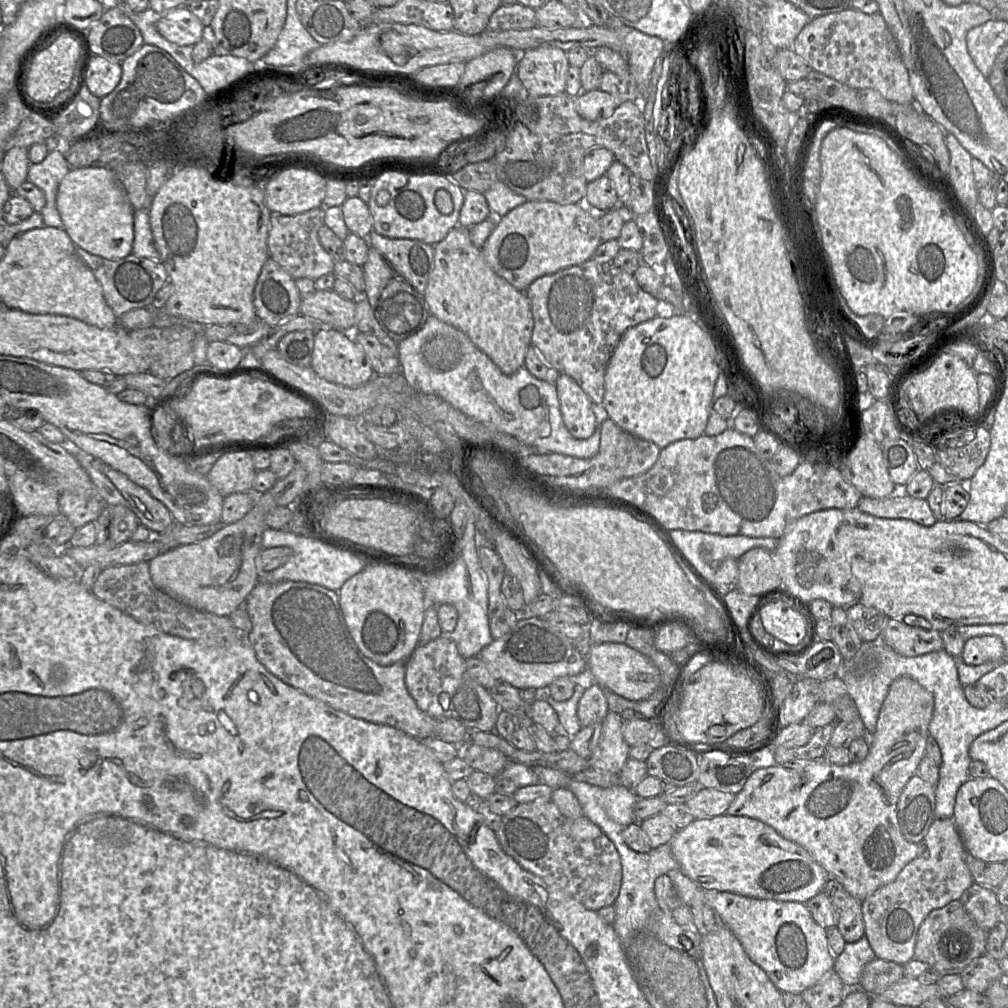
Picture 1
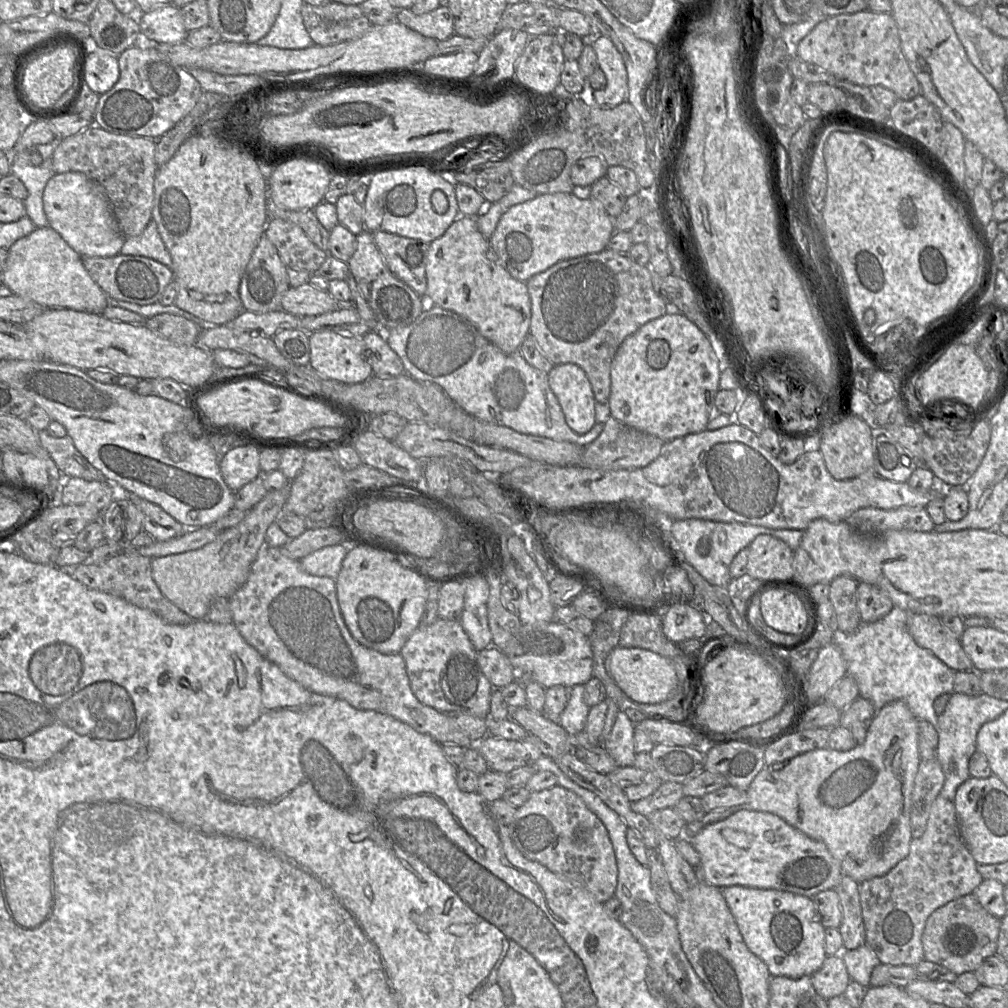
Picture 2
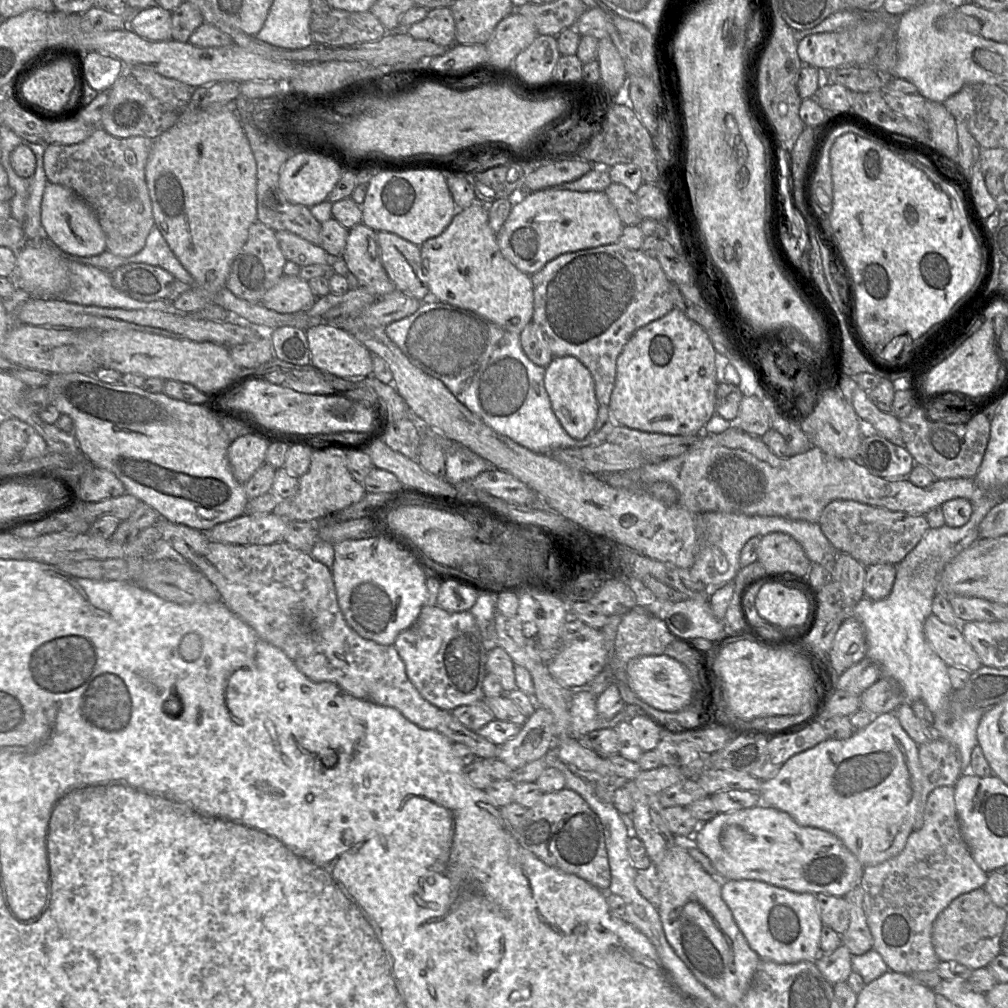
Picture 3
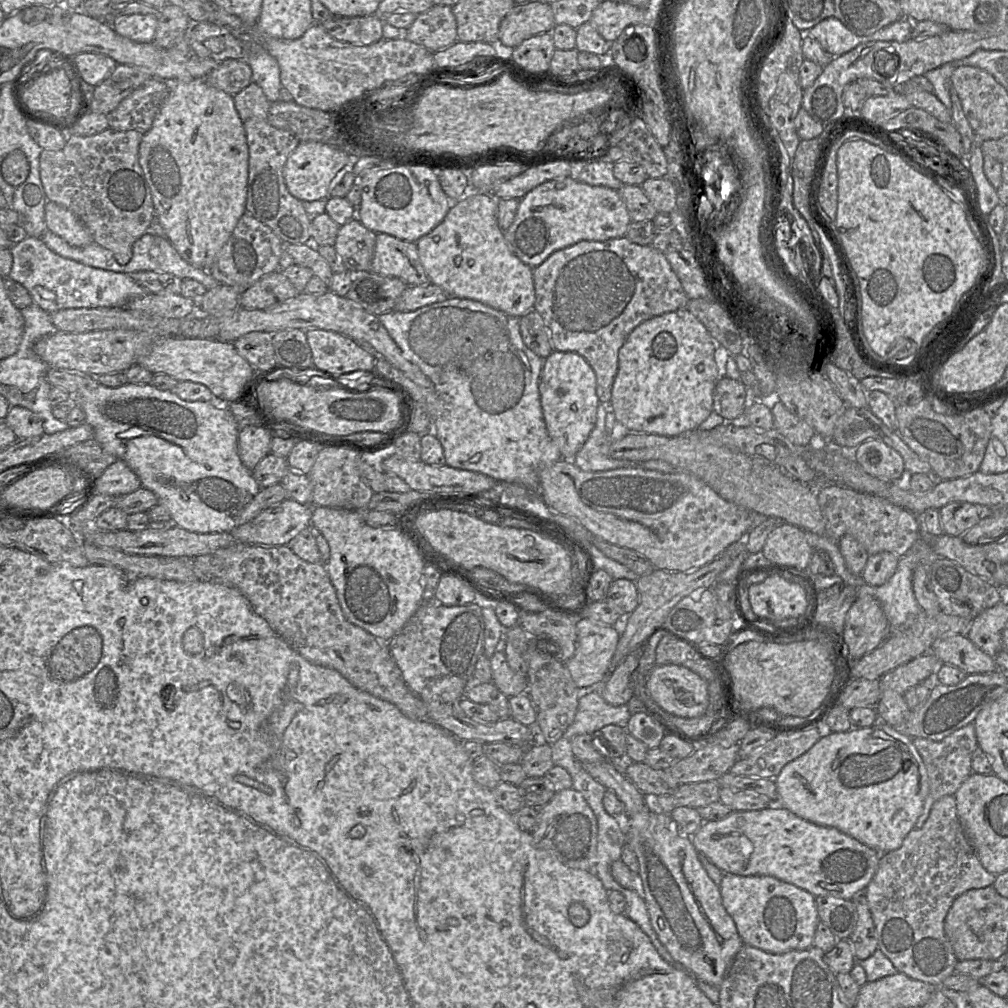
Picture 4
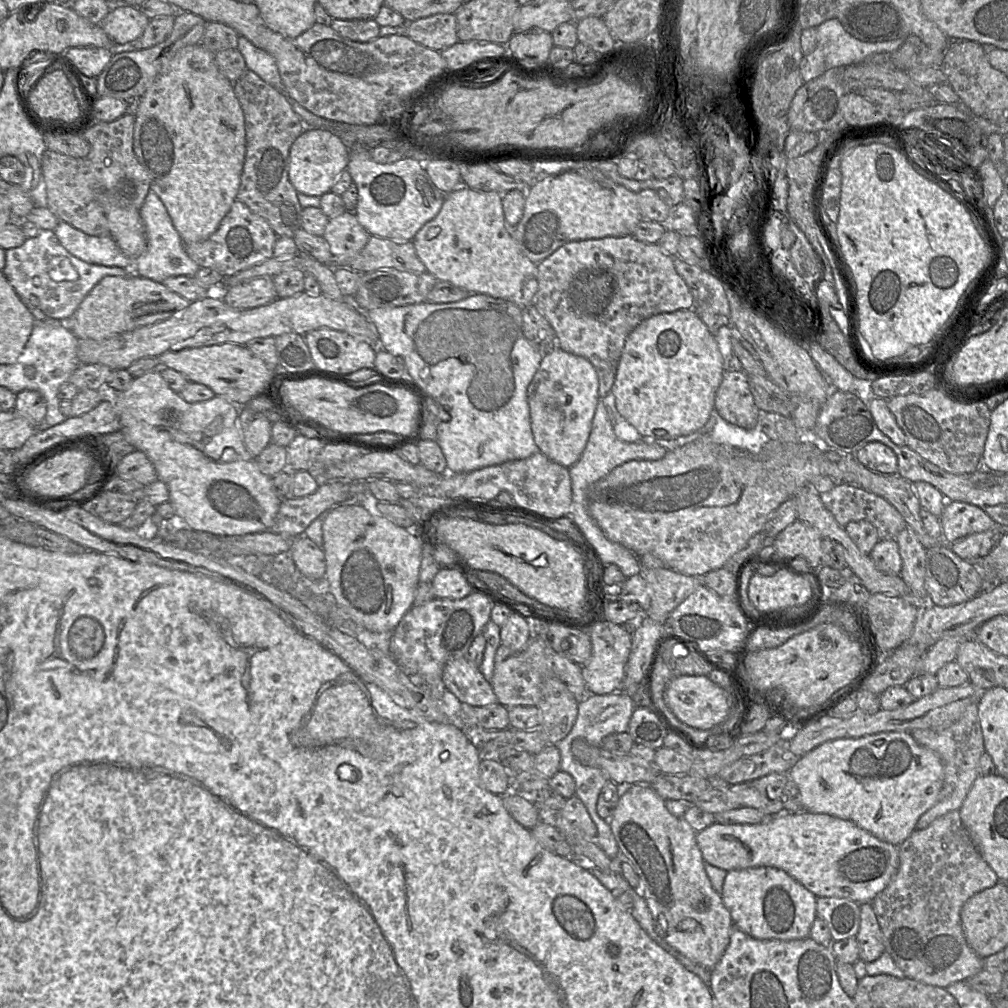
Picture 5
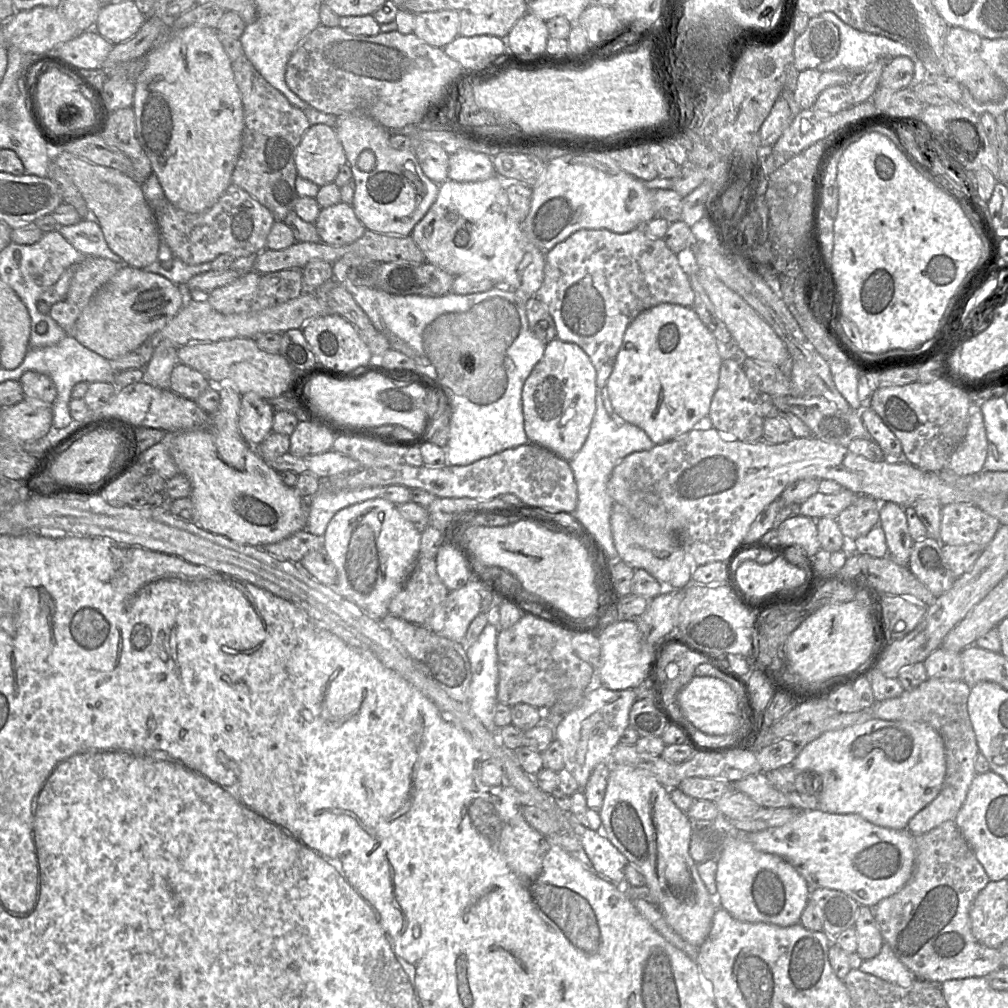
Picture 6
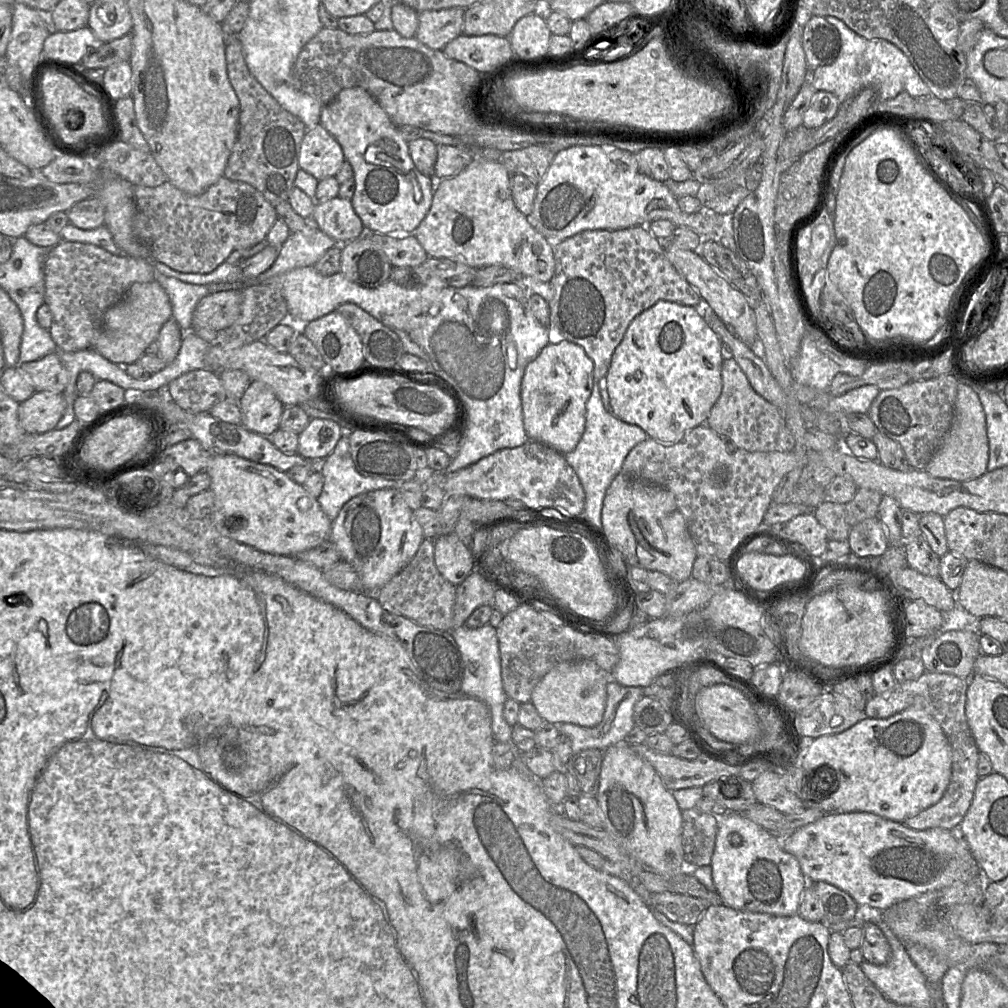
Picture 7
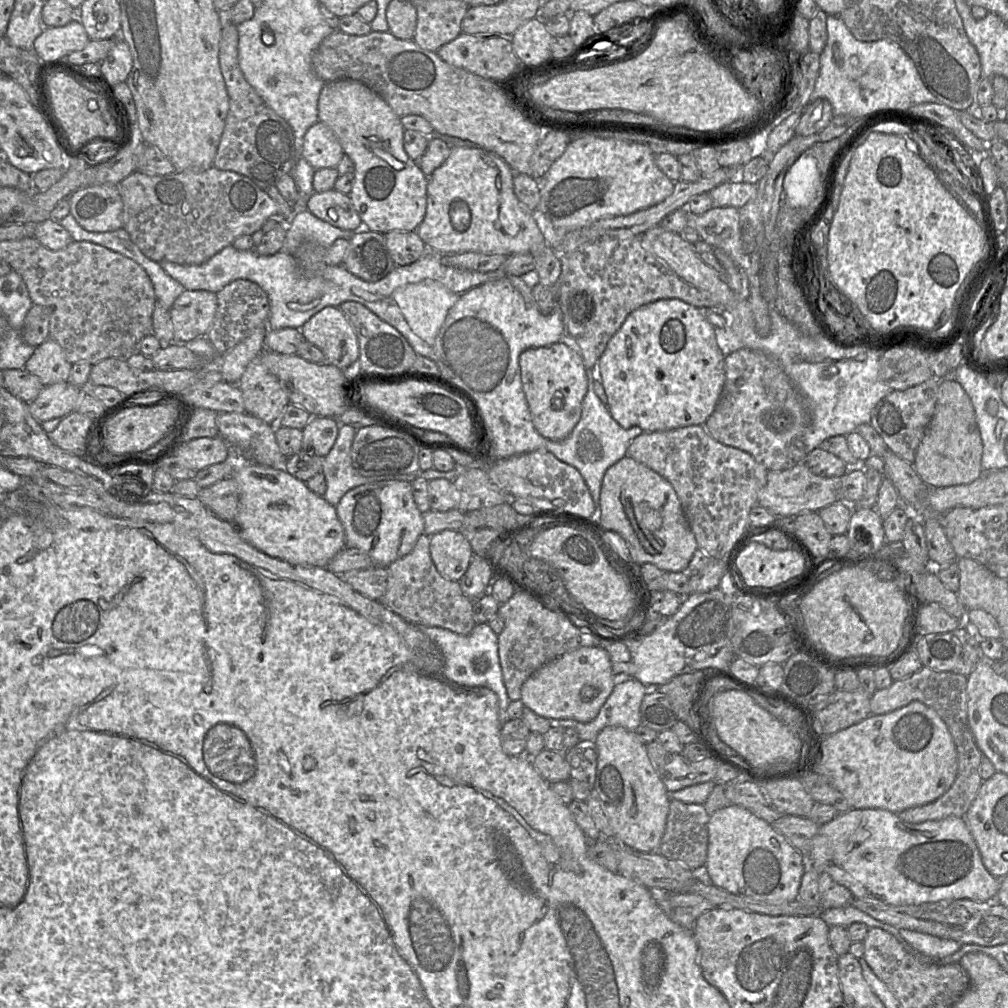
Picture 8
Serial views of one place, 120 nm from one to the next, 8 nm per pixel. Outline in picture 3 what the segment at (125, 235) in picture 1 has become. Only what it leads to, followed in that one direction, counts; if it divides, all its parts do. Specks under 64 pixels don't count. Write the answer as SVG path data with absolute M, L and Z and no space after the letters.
M47 182L41 203L43 233L62 251L89 257L106 250L106 235L94 209L72 189Z

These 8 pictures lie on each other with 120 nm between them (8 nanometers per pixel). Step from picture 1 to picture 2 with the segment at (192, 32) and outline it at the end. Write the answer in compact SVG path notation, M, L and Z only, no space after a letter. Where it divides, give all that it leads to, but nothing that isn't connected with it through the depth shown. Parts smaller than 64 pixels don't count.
M172 3L161 5L146 13L139 13L138 23L141 37L153 45L177 44L187 38L179 7Z

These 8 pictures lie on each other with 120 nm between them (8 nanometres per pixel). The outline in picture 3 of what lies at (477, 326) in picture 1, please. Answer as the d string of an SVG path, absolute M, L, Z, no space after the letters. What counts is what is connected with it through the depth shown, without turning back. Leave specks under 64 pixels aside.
M476 200L470 207L466 209L458 210L457 208L457 213L452 219L449 226L439 236L426 240L420 246L421 259L428 282L430 298L463 309L474 311L480 316L502 327L503 329L520 335L525 326L532 322L533 318L533 286L531 281L531 275L521 272L501 253L497 242L497 233L495 233L489 225L488 205L491 204L483 204L482 202Z

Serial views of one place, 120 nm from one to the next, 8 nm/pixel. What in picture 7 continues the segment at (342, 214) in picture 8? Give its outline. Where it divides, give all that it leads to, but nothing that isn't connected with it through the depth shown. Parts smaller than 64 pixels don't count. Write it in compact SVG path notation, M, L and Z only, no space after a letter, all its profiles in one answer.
M339 196L316 202L311 215L312 223L337 244L347 243L362 235L364 225L350 200Z

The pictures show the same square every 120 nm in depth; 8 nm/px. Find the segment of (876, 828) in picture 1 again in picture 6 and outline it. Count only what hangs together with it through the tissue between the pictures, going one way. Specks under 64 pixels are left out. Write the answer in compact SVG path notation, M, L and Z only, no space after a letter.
M877 718L821 734L801 750L791 765L799 772L812 771L821 777L818 809L858 814L872 824L896 830L907 829L909 820L937 797L946 774L944 743L935 729L920 722Z

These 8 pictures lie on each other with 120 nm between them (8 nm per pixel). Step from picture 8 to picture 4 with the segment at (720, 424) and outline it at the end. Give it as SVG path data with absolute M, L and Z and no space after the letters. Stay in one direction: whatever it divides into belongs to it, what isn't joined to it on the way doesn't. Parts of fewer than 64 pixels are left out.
M721 378L713 393L713 411L734 420L745 411L746 387L740 380Z

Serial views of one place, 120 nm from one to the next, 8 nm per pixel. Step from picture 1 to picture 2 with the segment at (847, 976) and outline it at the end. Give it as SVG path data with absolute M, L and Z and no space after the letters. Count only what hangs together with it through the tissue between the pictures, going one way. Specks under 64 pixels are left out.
M865 944L853 950L842 950L840 955L850 979L865 988L870 987L871 973L881 963L875 951Z

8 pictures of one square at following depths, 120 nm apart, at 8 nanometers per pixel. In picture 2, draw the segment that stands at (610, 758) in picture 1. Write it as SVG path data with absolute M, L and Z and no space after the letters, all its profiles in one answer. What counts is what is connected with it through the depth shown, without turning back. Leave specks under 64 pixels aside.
M622 711L618 712L611 733L603 747L615 760L618 767L633 766L636 753L634 750L635 725Z

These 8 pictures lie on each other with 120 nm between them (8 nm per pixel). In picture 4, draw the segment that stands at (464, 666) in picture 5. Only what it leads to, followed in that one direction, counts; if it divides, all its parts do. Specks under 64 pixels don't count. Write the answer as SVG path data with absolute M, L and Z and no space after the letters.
M473 677L466 685L464 698L479 704L488 705L500 719L511 716L508 697L492 682L483 683Z

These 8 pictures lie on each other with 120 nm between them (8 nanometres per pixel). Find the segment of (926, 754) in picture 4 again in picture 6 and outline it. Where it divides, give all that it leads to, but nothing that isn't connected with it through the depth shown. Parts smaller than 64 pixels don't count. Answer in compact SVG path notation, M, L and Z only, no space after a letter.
M928 678L918 687L912 690L904 690L898 697L883 701L875 701L871 708L865 708L872 709L874 718L877 719L925 723L935 729L943 739L946 756L946 774L942 784L942 789L931 803L929 803L909 820L907 829L913 835L926 833L945 821L955 821L955 818L966 799L972 780L977 774L975 770L975 759L980 750L968 714L967 706L970 691L971 687L963 680Z

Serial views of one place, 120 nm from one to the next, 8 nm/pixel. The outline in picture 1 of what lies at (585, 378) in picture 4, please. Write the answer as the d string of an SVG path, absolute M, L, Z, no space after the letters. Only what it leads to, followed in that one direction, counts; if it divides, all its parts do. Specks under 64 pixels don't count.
M560 374L555 386L567 430L574 438L589 438L596 428L591 399L578 383L566 374Z

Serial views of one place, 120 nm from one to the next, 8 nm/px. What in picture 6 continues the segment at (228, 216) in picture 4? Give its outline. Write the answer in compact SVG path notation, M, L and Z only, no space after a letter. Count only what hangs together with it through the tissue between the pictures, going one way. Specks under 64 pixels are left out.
M188 26L179 31L168 33L146 55L146 65L135 82L135 93L132 108L135 113L137 139L150 160L167 200L176 208L187 213L201 213L211 208L232 184L232 173L235 169L242 148L244 132L244 114L241 93L235 81L232 61L226 53L221 36L214 28Z

